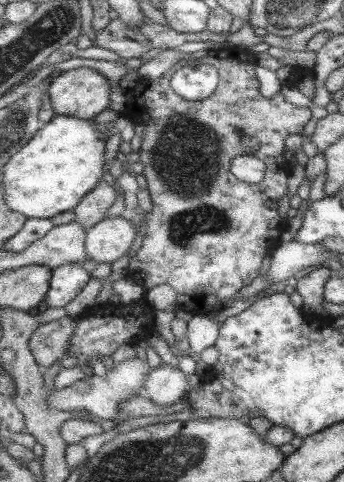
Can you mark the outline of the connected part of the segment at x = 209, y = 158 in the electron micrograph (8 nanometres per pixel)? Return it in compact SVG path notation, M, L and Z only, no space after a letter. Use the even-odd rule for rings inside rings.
M225 49L221 56L216 64L221 84L206 100L186 100L172 88L176 68L157 81L139 78L135 87L126 91L128 102L124 112L135 123L145 126L139 160L154 202L152 213L146 214L146 237L136 256L130 260L126 277L134 280L145 292L160 286L160 283L170 284L178 292L178 308L194 315L216 314L225 307L220 303L222 300L228 300L242 288L250 286L264 268L264 260L270 256L269 249L277 245L282 232L288 231L290 224L278 212L278 200L290 190L290 174L282 168L287 159L284 157L286 138L310 130L312 126L310 108L292 104L280 91L269 98L262 96L256 78L257 63L251 52L243 50L238 56L236 50ZM244 137L260 139L257 155L268 162L262 183L241 182L232 173L232 162L246 153L242 146Z

